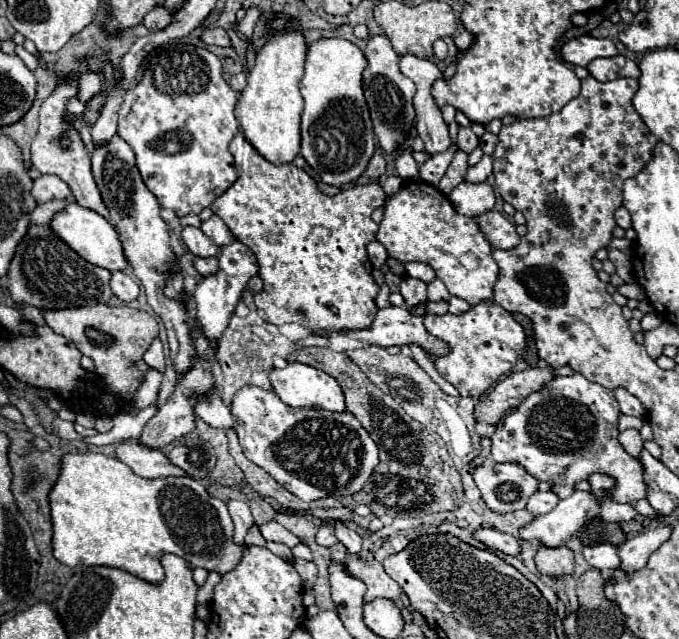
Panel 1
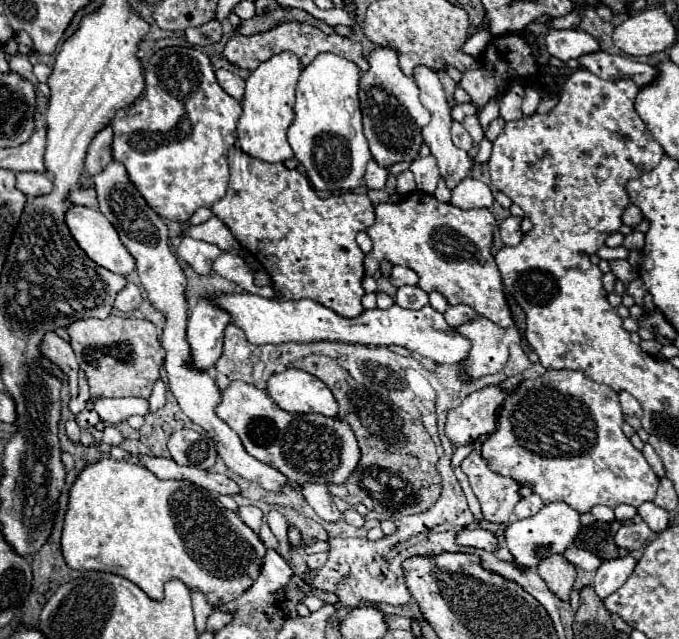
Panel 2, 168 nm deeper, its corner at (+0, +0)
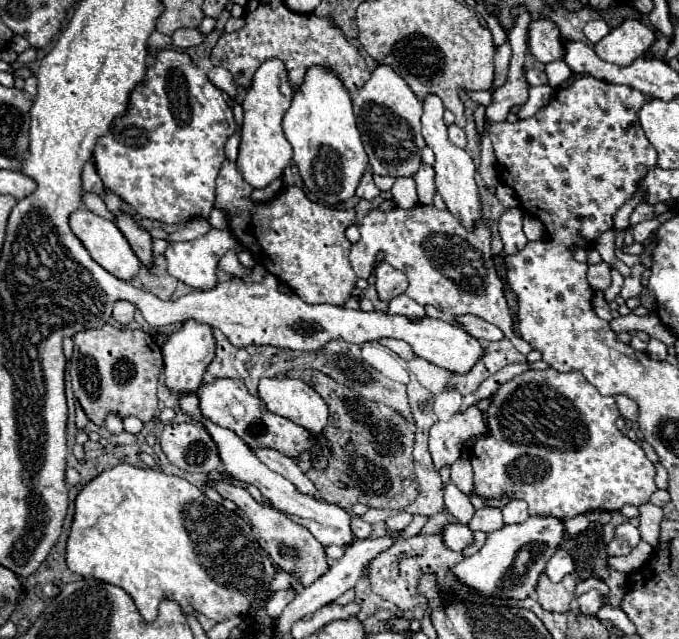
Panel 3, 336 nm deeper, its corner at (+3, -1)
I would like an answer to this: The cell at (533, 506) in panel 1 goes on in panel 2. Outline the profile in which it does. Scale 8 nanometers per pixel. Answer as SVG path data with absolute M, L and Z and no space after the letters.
M530 494L530 496L526 496L526 498L522 498L518 504L516 504L516 508L514 508L514 514L516 514L516 518L530 518L530 516L534 516L540 508L544 506L544 502L536 496L536 494Z

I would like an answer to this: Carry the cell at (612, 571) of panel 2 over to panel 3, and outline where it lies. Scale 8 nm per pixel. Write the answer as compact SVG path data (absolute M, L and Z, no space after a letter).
M591 589L591 591L583 593L583 595L577 599L577 603L579 603L579 607L581 607L583 613L595 615L595 613L601 609L601 605L603 605L603 595L601 595L597 589Z

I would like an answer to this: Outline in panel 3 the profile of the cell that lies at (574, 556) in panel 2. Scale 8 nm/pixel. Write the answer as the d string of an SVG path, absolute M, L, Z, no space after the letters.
M559 549L551 559L549 559L549 563L547 563L547 567L545 567L545 573L549 575L549 579L551 581L559 581L559 579L563 579L563 575L567 575L567 573L573 573L575 571L575 563L573 563L573 559L571 559L571 555L567 553L567 551L563 551L563 549Z

